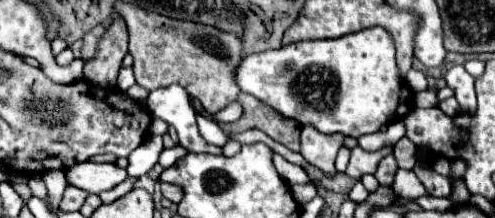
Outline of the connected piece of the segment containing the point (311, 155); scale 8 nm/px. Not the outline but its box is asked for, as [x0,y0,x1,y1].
[301,126,345,174]

